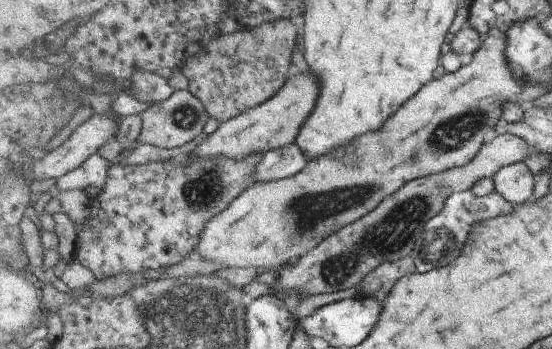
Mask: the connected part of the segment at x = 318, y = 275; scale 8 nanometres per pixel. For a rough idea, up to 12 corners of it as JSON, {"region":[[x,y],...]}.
{"region":[[487,141],[412,180],[277,273],[271,294],[336,293],[414,253],[452,194],[531,153]]}

